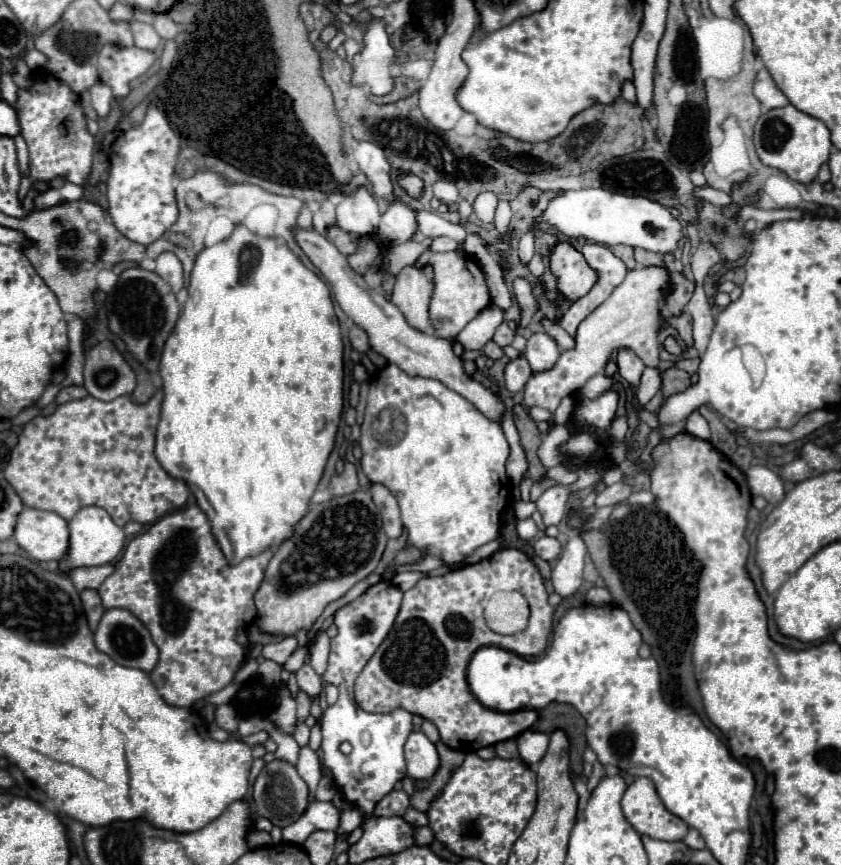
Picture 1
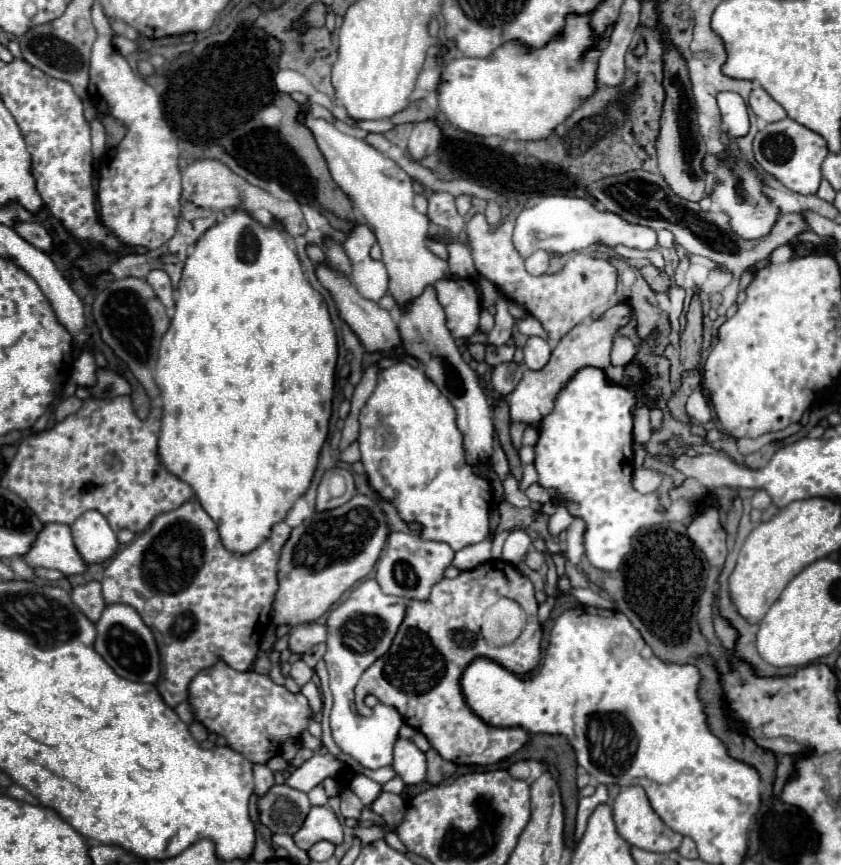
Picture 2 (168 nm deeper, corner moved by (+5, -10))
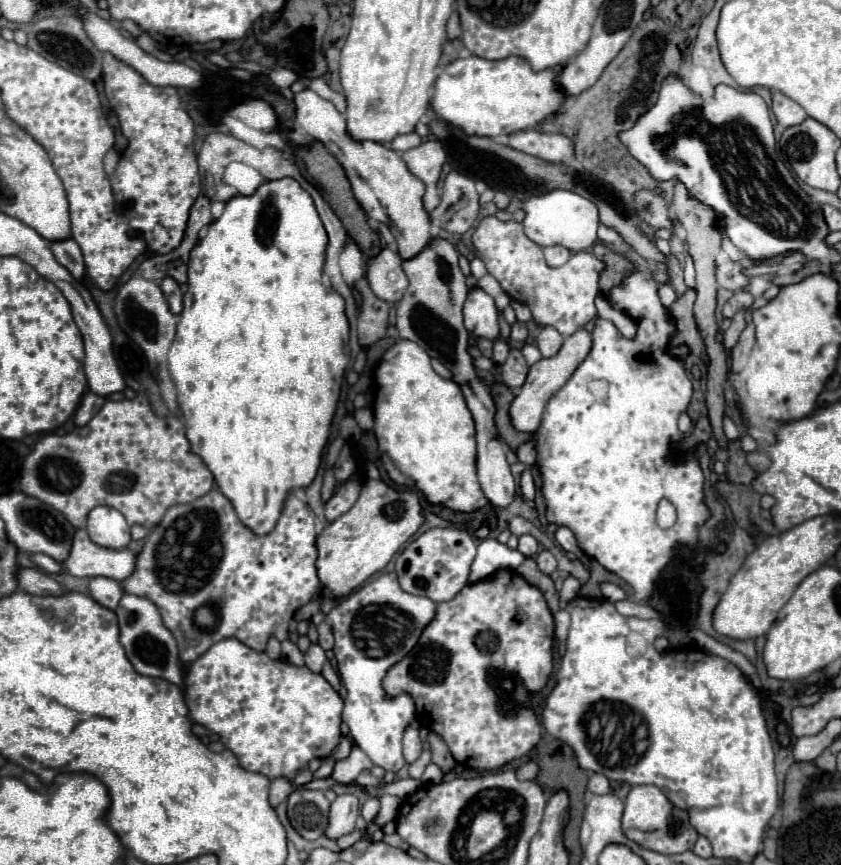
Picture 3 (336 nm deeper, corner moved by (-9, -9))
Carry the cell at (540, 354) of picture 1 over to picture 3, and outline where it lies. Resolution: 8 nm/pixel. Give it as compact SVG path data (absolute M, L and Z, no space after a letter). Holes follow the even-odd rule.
M546 325L540 329L540 335L536 339L536 347L540 349L542 357L554 357L558 353L558 349L562 347L562 341L564 341L564 337L554 327Z

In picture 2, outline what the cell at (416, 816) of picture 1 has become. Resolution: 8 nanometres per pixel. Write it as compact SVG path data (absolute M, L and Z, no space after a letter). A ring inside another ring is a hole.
M382 792L372 804L370 810L378 816L384 818L386 826L390 832L396 832L396 826L400 826L400 822L404 822L404 810L406 810L406 802L402 796L398 794L390 794L390 792Z

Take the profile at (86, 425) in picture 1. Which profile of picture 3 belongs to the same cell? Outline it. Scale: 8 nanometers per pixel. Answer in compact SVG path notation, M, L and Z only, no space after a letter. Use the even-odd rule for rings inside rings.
M146 395L136 399L112 401L108 399L98 415L84 427L68 435L46 435L42 437L34 451L24 459L20 491L40 499L42 503L58 509L76 527L86 527L86 517L94 505L108 505L118 509L130 525L138 523L144 527L154 527L166 513L170 505L190 503L206 495L214 485L214 475L202 463L202 459L192 453L190 441L186 439L184 421L180 417L156 417L150 409Z

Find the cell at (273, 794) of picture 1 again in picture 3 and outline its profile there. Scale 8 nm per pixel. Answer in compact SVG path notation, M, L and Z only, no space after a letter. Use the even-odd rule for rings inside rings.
M294 791L288 797L288 819L304 839L318 839L328 827L330 801L322 791Z

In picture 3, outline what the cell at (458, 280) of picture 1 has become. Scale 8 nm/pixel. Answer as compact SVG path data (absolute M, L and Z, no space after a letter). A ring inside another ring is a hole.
M476 287L468 293L466 305L464 305L464 325L470 333L474 333L476 337L494 341L500 335L498 315L500 311L494 299L486 291Z

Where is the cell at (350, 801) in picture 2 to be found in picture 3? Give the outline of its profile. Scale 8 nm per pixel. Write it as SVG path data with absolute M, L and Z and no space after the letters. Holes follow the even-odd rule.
M370 797L370 799L362 805L362 817L366 819L366 823L370 823L370 821L376 817L378 809L380 809L380 803L378 803L376 797Z

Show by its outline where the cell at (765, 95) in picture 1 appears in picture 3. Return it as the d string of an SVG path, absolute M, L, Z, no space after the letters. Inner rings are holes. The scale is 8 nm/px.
M774 93L772 95L772 111L776 115L776 121L786 129L786 127L794 127L794 125L800 125L808 113L792 99L788 99L786 95L782 93Z

